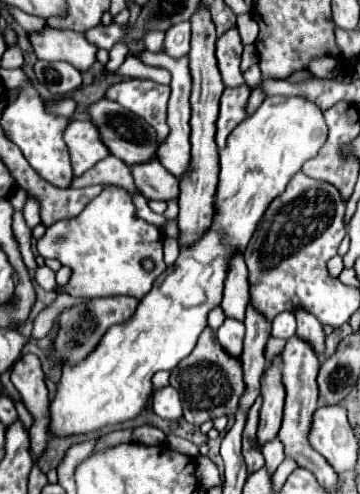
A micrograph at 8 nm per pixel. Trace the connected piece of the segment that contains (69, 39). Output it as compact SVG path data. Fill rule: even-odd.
M44 24L42 30L28 32L28 40L38 60L66 60L80 72L88 70L96 62L96 46L86 42L84 34L72 30L60 30Z

